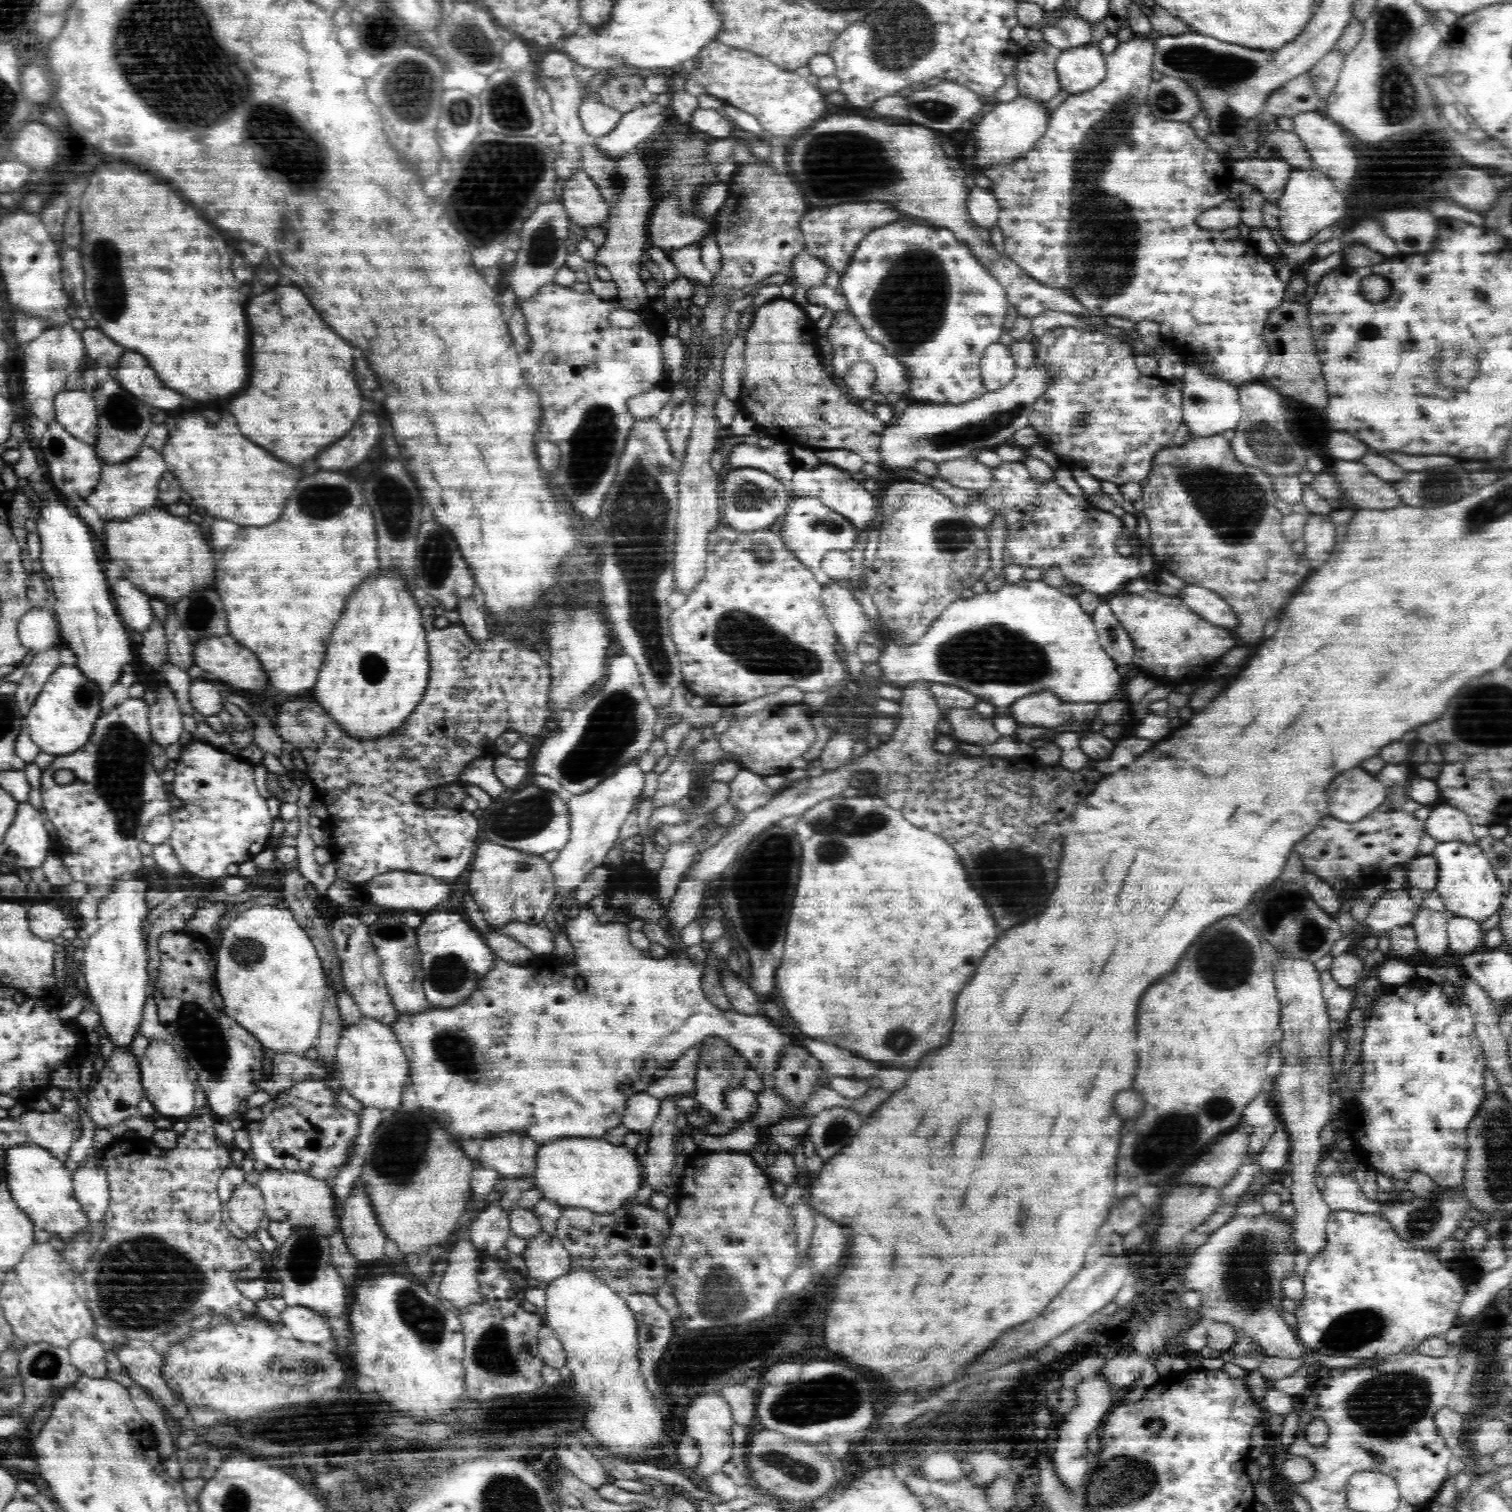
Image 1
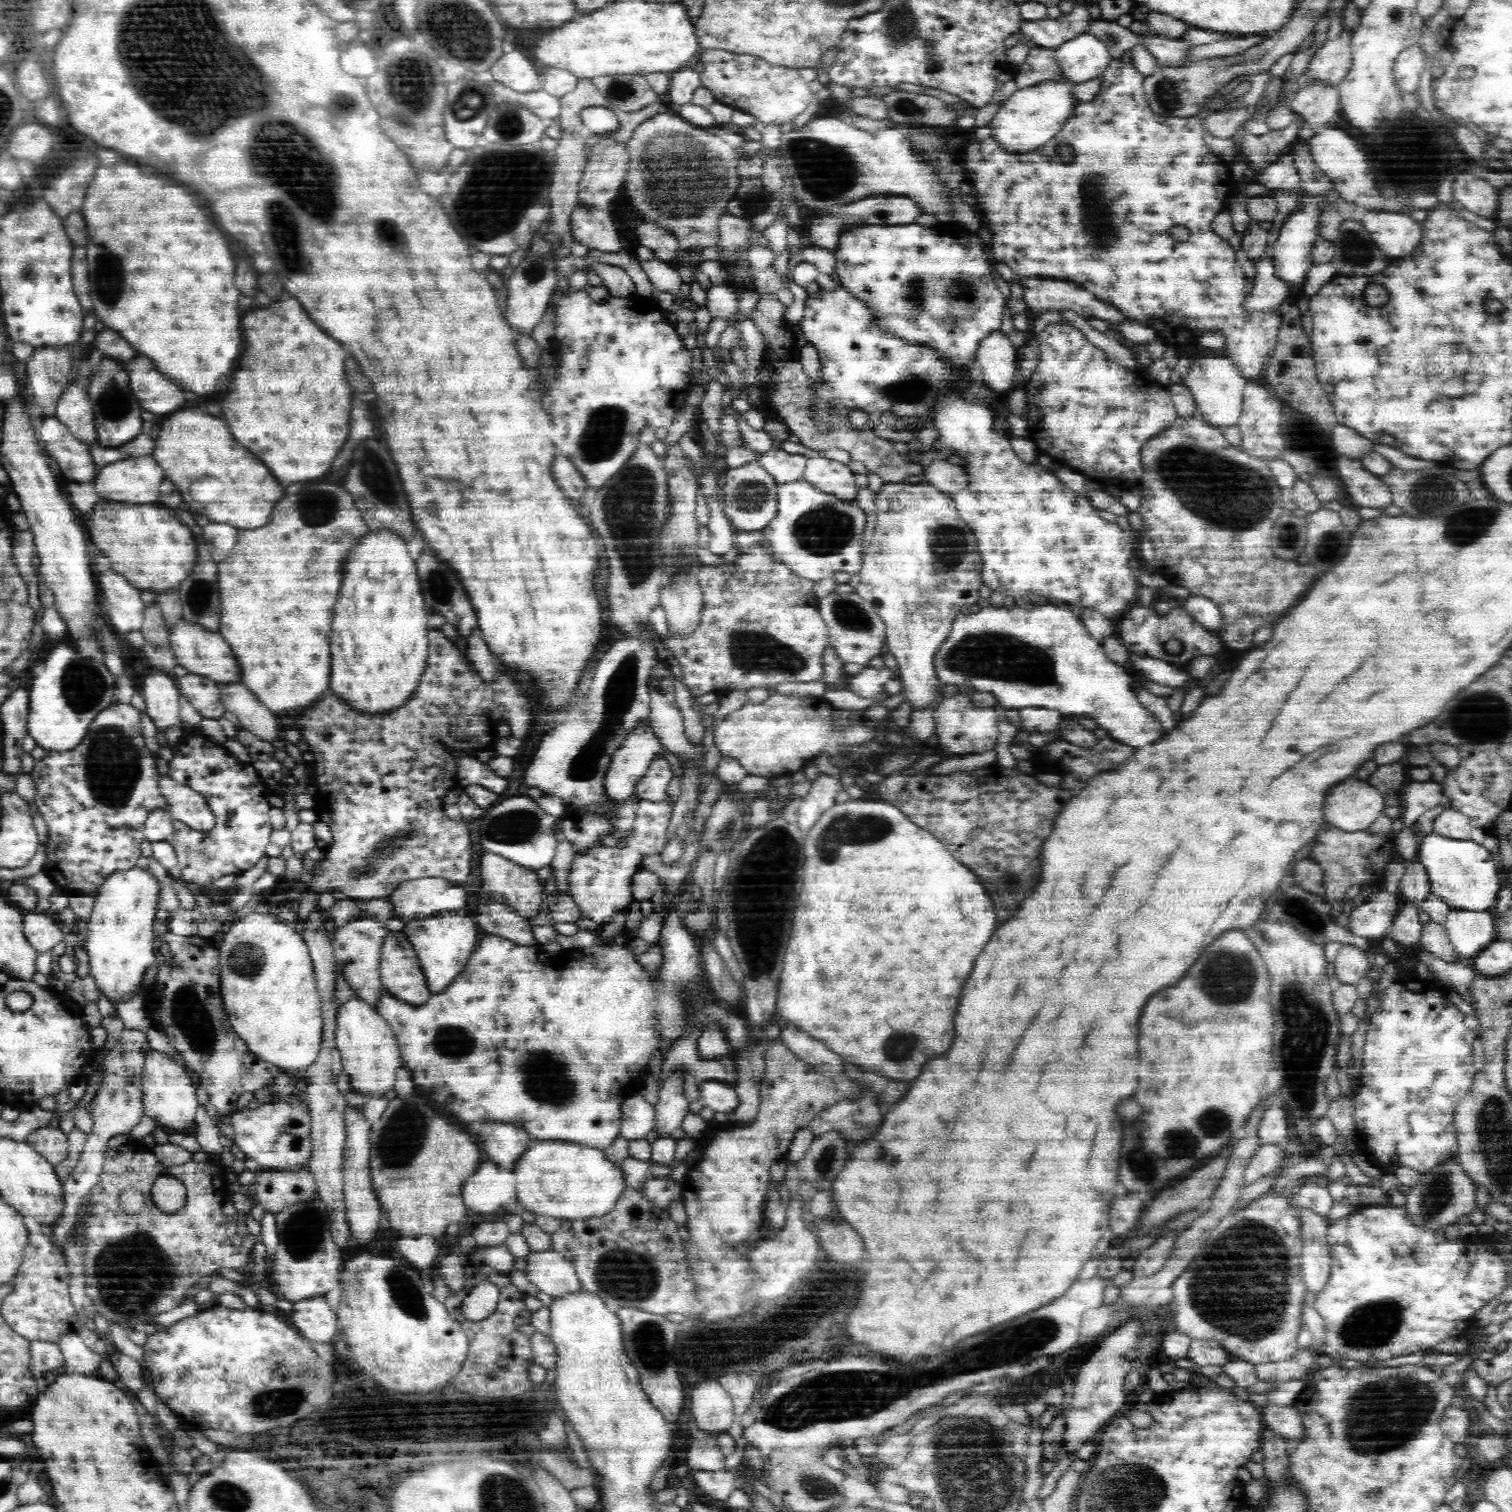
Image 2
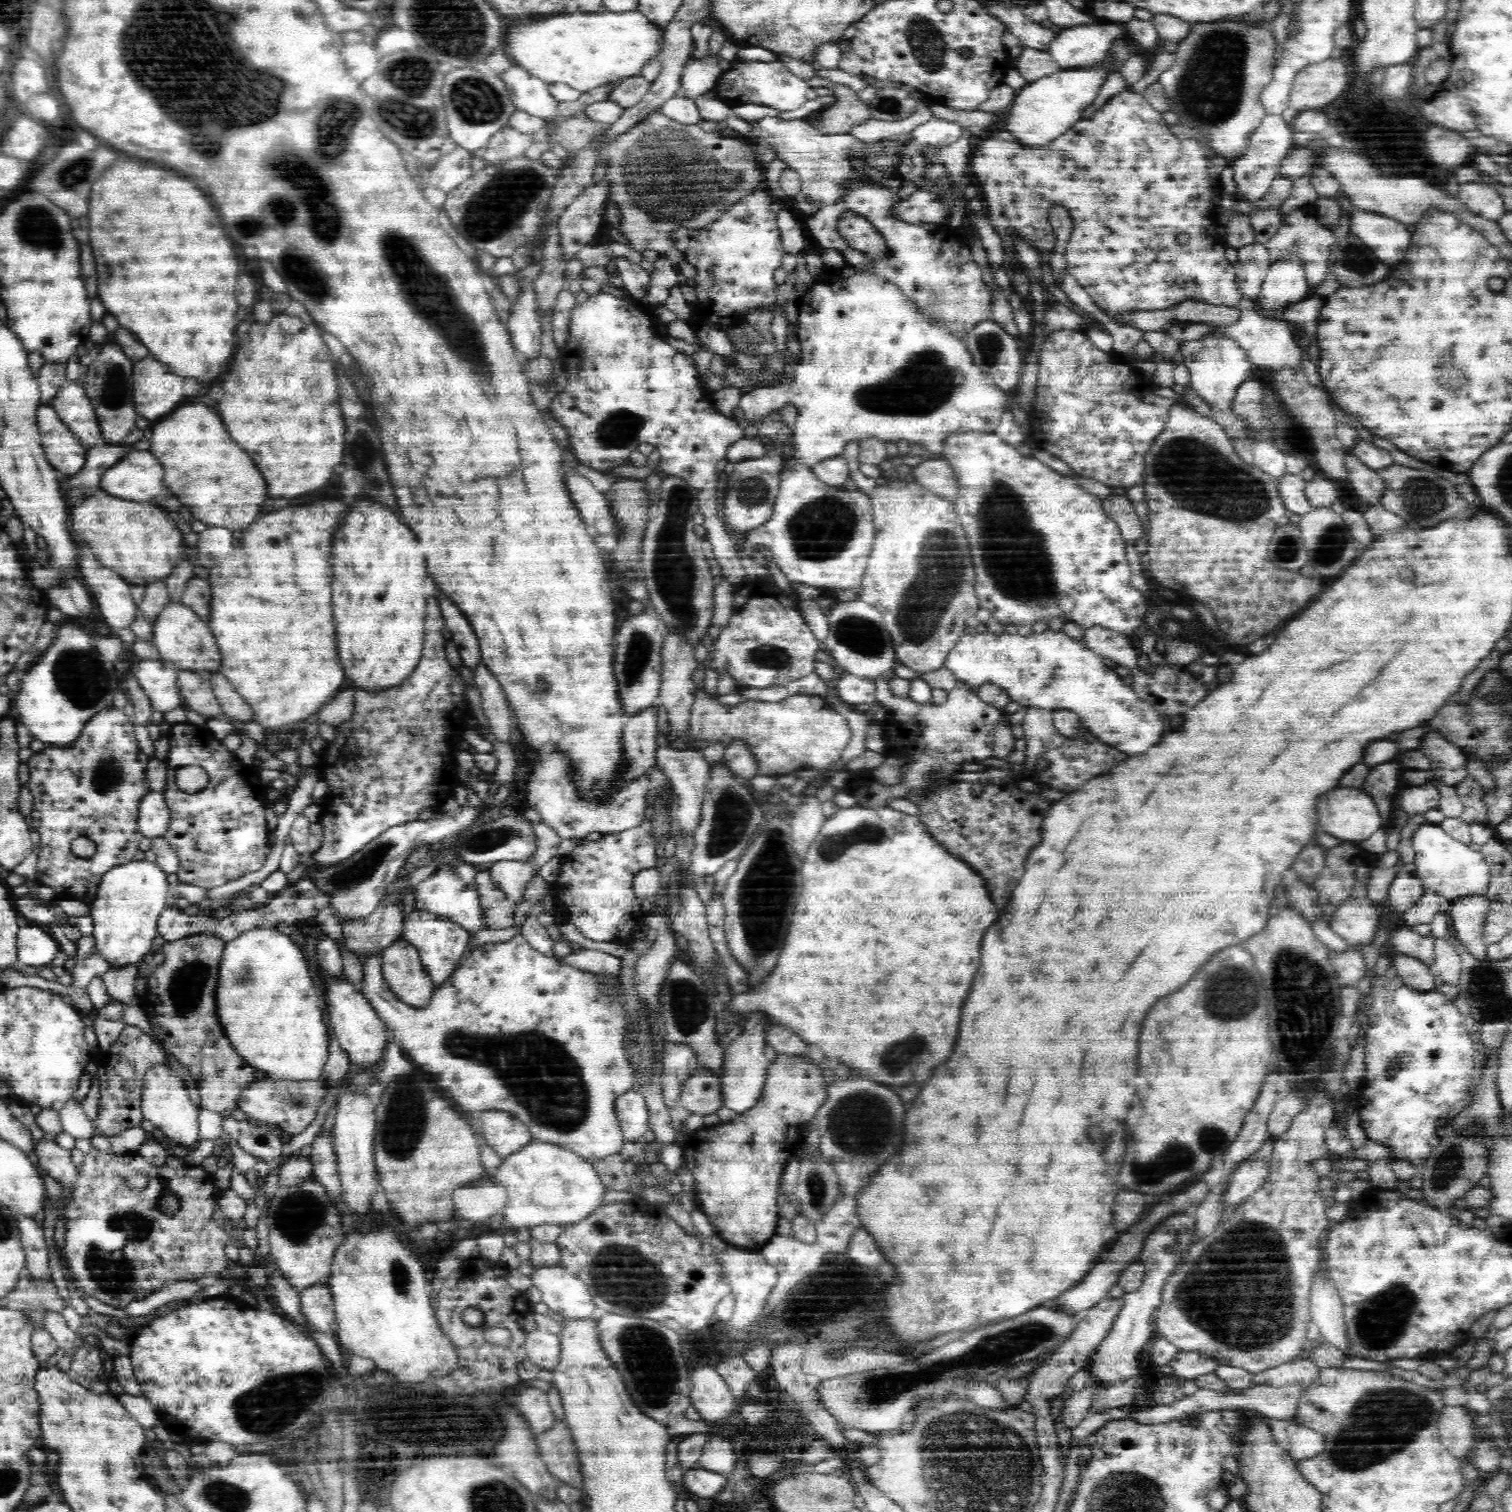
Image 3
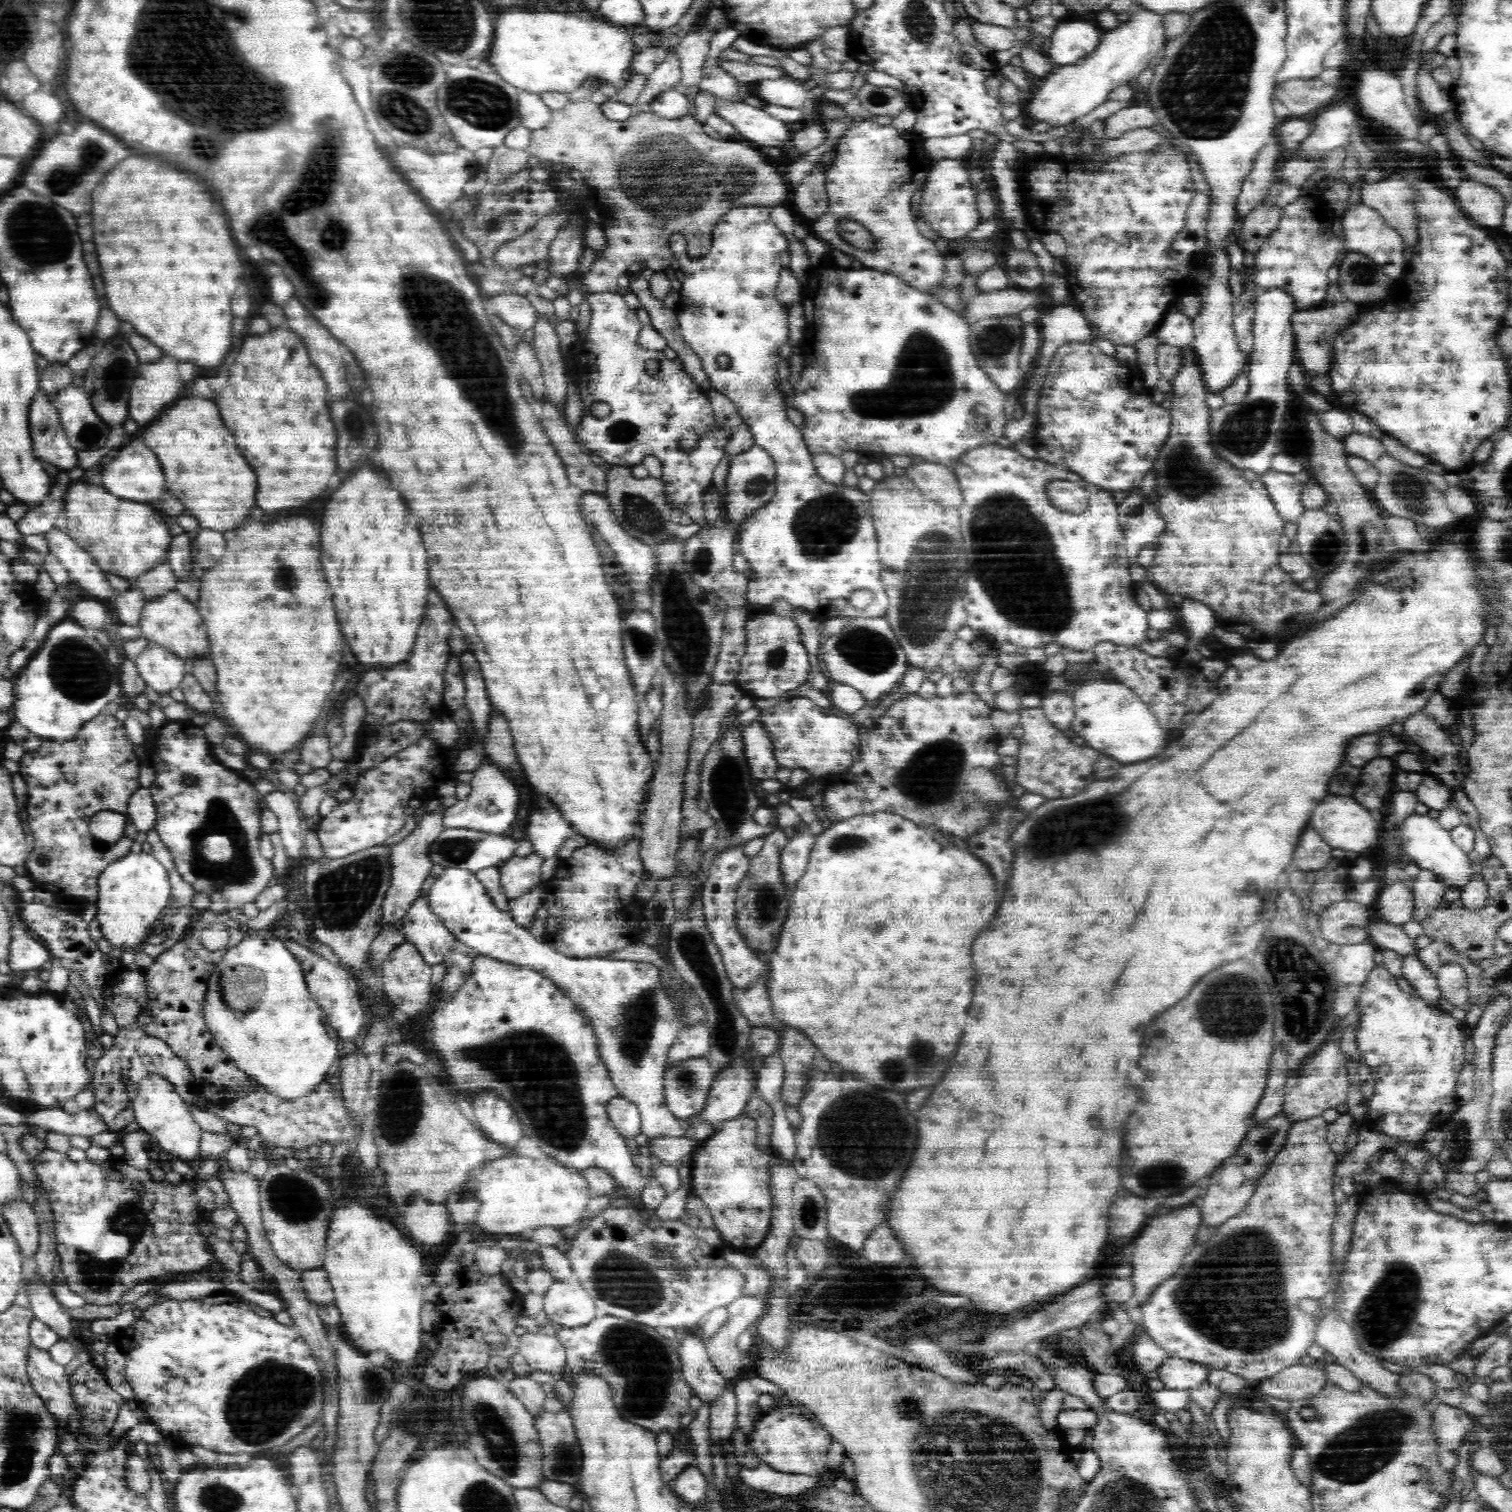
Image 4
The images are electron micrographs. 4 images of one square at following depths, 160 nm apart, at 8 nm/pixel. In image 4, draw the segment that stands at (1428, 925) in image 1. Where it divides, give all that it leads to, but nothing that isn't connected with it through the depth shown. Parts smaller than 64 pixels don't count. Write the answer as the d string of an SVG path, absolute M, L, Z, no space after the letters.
M1450 962L1442 966L1436 976L1444 1002L1454 1009L1467 1009L1469 983L1463 967Z

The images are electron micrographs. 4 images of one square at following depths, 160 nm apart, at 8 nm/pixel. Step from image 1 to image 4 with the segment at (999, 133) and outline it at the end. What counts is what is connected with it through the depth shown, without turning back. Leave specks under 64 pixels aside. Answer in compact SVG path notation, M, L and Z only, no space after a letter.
M1138 7L1128 22L1106 31L1098 47L1090 55L1079 63L1058 66L1046 75L1032 102L1028 104L1028 114L1040 122L1054 126L1065 126L1076 118L1086 116L1094 108L1104 104L1114 88L1135 80L1139 72L1149 66L1152 58L1165 49L1168 38L1163 25L1162 15Z

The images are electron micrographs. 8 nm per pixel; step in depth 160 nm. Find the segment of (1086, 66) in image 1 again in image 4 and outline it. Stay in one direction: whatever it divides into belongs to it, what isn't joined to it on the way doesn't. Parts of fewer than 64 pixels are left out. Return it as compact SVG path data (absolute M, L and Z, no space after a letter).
M1064 20L1050 36L1050 48L1046 53L1058 66L1079 63L1096 50L1106 31L1095 21Z

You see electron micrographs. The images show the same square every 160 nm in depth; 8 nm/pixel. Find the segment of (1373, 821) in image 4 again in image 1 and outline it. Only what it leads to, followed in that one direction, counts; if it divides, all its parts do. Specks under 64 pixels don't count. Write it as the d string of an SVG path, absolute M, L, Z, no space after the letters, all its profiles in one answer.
M1352 768L1328 788L1327 812L1338 820L1356 822L1376 811L1386 796L1383 782L1360 768Z

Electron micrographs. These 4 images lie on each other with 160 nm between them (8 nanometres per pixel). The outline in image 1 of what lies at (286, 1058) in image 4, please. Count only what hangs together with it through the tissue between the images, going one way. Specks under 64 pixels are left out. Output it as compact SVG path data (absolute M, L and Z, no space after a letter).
M254 906L254 908L251 907L250 910L246 910L246 912L242 911L242 914L238 913L237 918L230 921L229 925L222 931L221 942L222 944L220 948L218 948L215 994L222 1006L222 1010L228 1017L236 1020L236 1022L240 1024L240 1027L248 1030L250 1034L253 1034L263 1047L270 1048L270 1050L273 1050L275 1053L297 1054L302 1057L306 1050L316 1045L316 1040L321 1028L322 1012L324 1010L324 992L326 992L328 984L326 973L323 970L322 960L319 958L319 954L311 941L311 937L309 937L303 929L303 925L295 919L290 909L280 910L280 908L276 908L276 906Z

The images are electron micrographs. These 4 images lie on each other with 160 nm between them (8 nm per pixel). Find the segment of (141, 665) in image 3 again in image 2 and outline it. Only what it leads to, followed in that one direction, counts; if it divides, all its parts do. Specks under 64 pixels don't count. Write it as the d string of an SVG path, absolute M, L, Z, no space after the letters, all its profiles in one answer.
M152 672L144 680L137 678L138 689L146 702L146 714L158 730L180 723L180 695L174 675Z

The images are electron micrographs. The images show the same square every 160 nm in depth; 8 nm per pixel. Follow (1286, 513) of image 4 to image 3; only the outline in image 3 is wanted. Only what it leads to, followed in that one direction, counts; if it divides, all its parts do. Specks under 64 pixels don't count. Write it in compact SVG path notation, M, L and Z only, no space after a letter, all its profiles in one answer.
M1290 475L1278 479L1280 499L1284 502L1287 512L1295 515L1303 515L1312 512L1315 507L1306 497L1306 480L1302 480L1298 475Z

